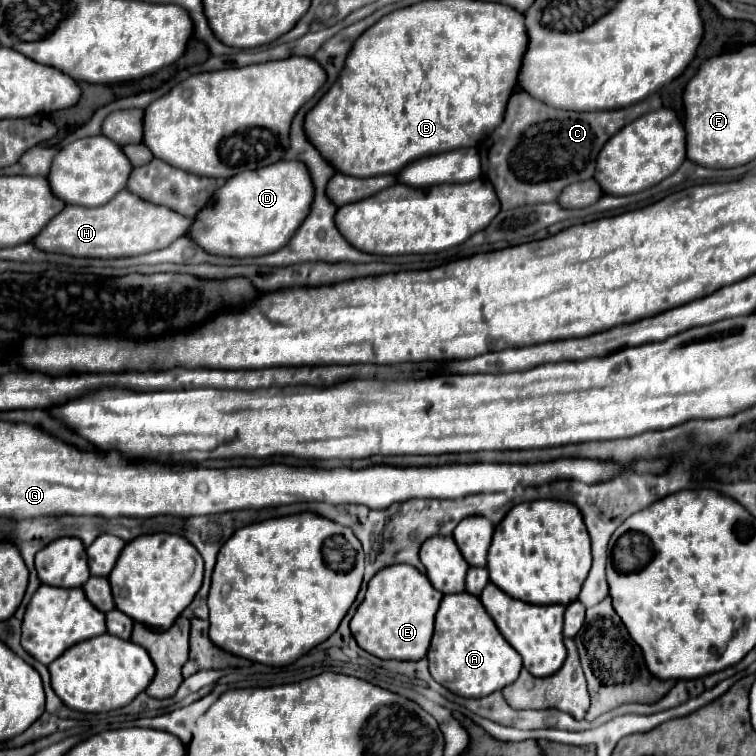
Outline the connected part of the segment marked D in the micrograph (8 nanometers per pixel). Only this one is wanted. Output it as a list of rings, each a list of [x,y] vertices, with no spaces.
[[[279,161],[227,179],[213,209],[197,215],[189,237],[205,251],[227,257],[257,257],[281,249],[303,225],[313,201],[313,181],[301,161]]]

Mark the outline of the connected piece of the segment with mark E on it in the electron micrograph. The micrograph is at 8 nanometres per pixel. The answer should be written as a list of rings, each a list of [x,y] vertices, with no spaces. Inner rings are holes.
[[[389,565],[383,567],[379,573],[373,575],[369,581],[367,593],[363,603],[357,607],[353,619],[351,619],[351,633],[361,649],[367,653],[381,657],[381,659],[399,659],[399,661],[419,661],[427,655],[429,641],[433,635],[433,617],[439,609],[439,603],[443,599],[443,593],[437,591],[427,575],[419,573],[413,565]]]

